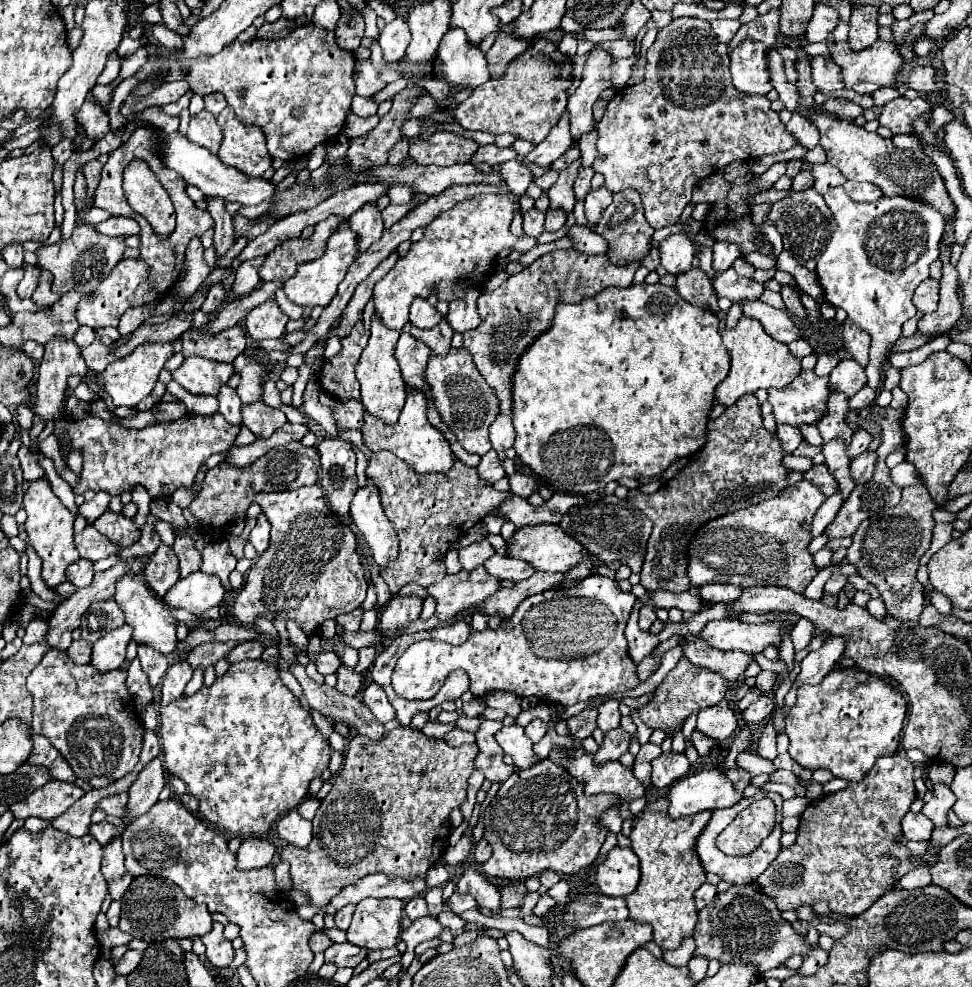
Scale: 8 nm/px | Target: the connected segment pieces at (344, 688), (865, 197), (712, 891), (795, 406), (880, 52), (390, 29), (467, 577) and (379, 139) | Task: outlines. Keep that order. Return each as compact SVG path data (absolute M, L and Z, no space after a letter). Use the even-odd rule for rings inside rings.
M342 665L342 667L336 671L336 675L338 675L336 689L338 689L340 693L344 693L344 695L356 695L356 693L360 691L360 687L362 687L362 675L360 675L360 673L356 673L354 669Z
M846 181L844 191L854 199L854 201L878 201L882 197L882 191L872 185L872 183L858 183L858 181Z
M704 883L704 885L700 885L698 889L696 889L696 893L694 893L694 901L696 901L696 909L700 911L702 907L706 907L714 897L716 897L716 885L712 885L712 883Z
M802 371L786 389L768 389L768 401L772 405L772 415L776 423L786 423L792 427L800 427L802 423L814 425L826 413L828 399L828 377L816 377L814 371Z
M838 19L836 21L836 27L832 31L834 35L834 41L836 45L830 49L834 61L842 67L842 77L844 77L844 87L850 89L852 85L860 83L860 81L870 81L870 83L876 83L880 87L892 87L894 85L894 77L902 65L902 57L896 49L896 45L892 45L892 42L876 41L871 47L862 50L860 52L850 51L846 47L846 39L848 39L848 21L844 19Z
M396 17L392 23L388 23L378 37L378 43L384 53L384 61L398 63L404 57L404 51L410 43L410 29L402 17Z
M482 565L474 571L460 571L456 575L446 575L442 581L428 587L428 595L436 601L436 617L448 621L460 611L482 603L500 589L500 579L492 577Z
M412 85L406 87L404 91L400 91L394 97L394 105L390 109L390 113L386 113L378 127L374 127L370 133L356 137L350 141L350 149L346 153L348 157L348 165L352 167L352 171L360 169L360 167L372 167L372 165L384 165L388 159L388 151L390 147L400 139L400 127L406 119L408 109L412 107L410 99L422 95L424 91L420 91L420 87Z

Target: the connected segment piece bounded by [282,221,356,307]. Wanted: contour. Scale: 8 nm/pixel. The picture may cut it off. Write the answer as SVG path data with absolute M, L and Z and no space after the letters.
M344 221L342 227L336 233L332 233L330 247L324 253L324 257L308 261L308 263L300 263L296 275L284 283L282 289L286 297L300 307L316 307L316 305L326 307L332 301L332 297L336 295L336 289L340 281L344 279L348 267L354 263L354 255L356 255L356 235L348 229L348 223Z

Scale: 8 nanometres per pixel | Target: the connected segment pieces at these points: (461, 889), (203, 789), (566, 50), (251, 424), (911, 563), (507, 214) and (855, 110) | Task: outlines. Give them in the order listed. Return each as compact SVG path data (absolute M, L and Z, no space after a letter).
M466 867L464 875L458 881L458 893L466 893L472 895L476 899L478 907L486 907L492 913L500 911L500 893L496 889L496 885L492 885L480 871L476 871L474 867Z
M246 659L240 663L234 663L222 677L218 677L214 681L212 687L202 687L200 691L196 691L192 697L180 697L178 701L166 705L160 709L160 743L162 743L162 755L164 755L164 765L168 769L168 773L180 777L186 783L186 791L198 799L198 811L196 815L206 821L208 825L212 825L214 829L218 829L220 833L228 835L228 837L266 837L266 833L272 829L272 825L282 819L288 811L296 809L302 799L308 795L308 785L314 777L318 777L330 761L330 745L328 739L324 739L320 735L320 731L314 727L312 717L308 711L302 709L300 701L294 697L294 693L282 683L280 679L280 671L276 663L268 663L262 659Z
M562 31L563 38L561 43L558 44L558 49L564 53L568 58L575 56L577 52L577 39L574 33Z
M256 401L242 407L242 423L256 437L270 437L278 427L286 423L286 415L280 409L268 407L264 401Z
M924 485L904 487L900 503L892 509L892 515L882 519L866 519L852 535L852 545L848 547L848 563L858 567L858 575L876 585L882 591L882 599L886 603L888 615L906 623L916 623L924 603L922 591L924 587L916 579L916 569L920 565L920 557L930 549L930 537L934 529L932 511L936 503L928 495Z
M476 195L456 203L452 209L440 213L424 227L424 237L410 245L410 251L396 261L396 265L374 285L372 301L376 317L394 331L402 331L408 323L408 311L414 297L428 297L432 285L438 285L438 299L450 301L462 295L466 285L458 283L468 277L472 285L482 283L492 273L492 261L502 249L530 251L538 245L536 237L512 235L510 223L518 205L498 195Z
M828 99L822 105L822 111L832 115L832 117L844 117L844 119L856 119L858 115L862 115L862 107L848 101L848 99Z

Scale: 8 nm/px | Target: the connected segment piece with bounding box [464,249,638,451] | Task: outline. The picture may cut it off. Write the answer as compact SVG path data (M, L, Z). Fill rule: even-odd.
M574 249L555 250L547 253L524 267L524 271L508 277L496 291L482 293L478 297L480 325L464 333L464 349L470 351L478 371L484 375L488 385L496 391L500 399L502 417L490 425L490 441L494 451L506 451L514 445L512 427L512 399L510 399L510 379L522 351L550 327L556 303L578 303L584 297L598 295L604 287L630 287L638 263L616 267L610 265L606 255L580 254Z

